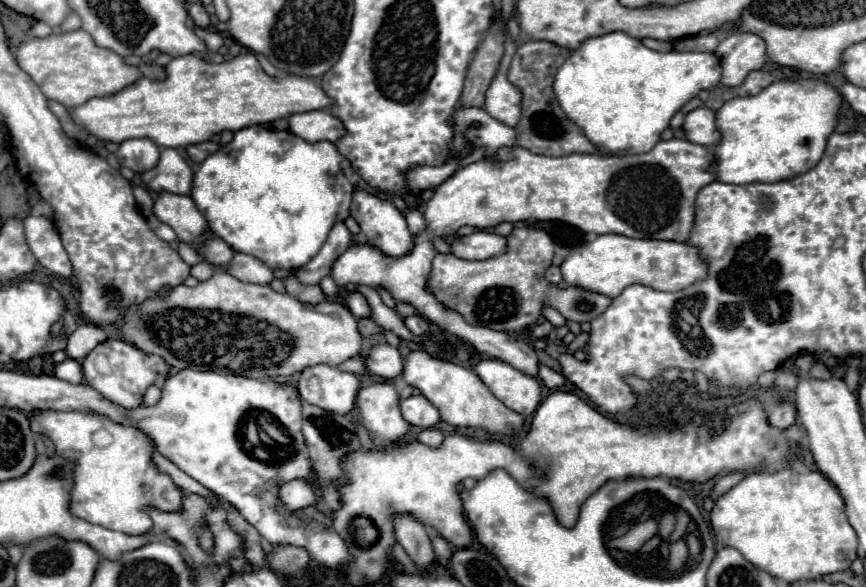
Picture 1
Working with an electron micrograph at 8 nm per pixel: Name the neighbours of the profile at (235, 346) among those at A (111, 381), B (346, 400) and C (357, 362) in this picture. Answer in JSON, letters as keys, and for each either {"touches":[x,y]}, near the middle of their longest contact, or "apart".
{"A":{"touches":[144,351]},"B":{"touches":[318,363]},"C":{"touches":[348,359]}}

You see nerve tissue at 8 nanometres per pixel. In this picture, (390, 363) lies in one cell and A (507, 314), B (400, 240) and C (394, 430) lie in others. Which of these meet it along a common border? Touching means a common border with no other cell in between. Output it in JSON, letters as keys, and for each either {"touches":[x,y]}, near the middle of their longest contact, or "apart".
{"A":"apart","B":"apart","C":{"touches":[385,380]}}

